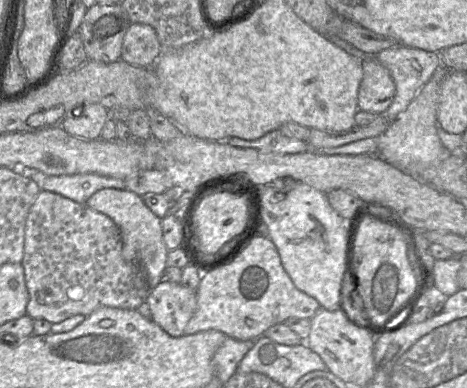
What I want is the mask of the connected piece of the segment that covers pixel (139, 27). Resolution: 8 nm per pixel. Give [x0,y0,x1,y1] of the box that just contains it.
[121,23,163,67]

